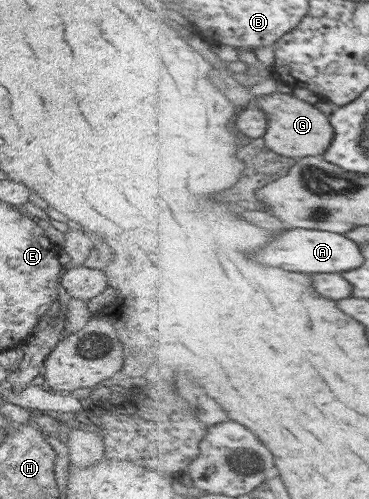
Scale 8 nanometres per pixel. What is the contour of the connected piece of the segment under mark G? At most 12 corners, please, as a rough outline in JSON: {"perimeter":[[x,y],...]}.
{"perimeter":[[290,92],[261,96],[265,143],[282,156],[325,154],[331,117]]}

